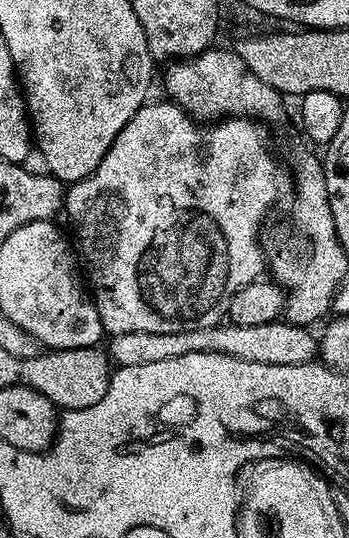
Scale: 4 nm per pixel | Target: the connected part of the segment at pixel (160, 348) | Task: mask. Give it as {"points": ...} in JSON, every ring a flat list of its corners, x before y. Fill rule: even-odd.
{"points":[[280,318,265,322,265,326,237,326,230,322,220,322,211,328,181,330,177,334,145,334,145,330,133,330,133,334,111,336,109,359,112,365,146,366,149,362,165,362,165,358,181,358,181,354,201,354,217,352,241,358,245,362,261,362,265,366,297,366,310,364,319,354,319,336,311,333,310,327,289,324]]}

